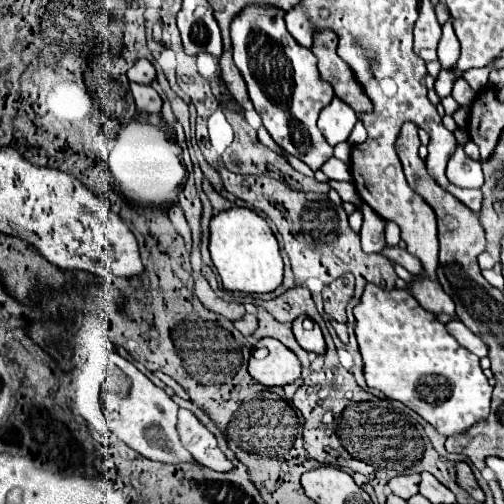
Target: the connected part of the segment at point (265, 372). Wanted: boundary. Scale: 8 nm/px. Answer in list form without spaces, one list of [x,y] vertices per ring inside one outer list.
[[[261,339],[257,347],[265,347],[269,353],[265,359],[251,357],[249,375],[261,385],[287,385],[301,377],[301,363],[283,343],[277,339]]]

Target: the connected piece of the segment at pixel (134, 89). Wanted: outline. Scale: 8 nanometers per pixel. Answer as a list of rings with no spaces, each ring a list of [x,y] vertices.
[[[131,83],[131,93],[135,97],[137,109],[145,113],[161,113],[161,97],[151,85],[139,85]]]

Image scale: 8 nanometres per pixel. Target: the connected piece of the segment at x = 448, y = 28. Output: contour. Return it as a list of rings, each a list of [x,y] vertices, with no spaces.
[[[451,21],[443,25],[443,35],[441,35],[441,41],[439,41],[439,47],[437,47],[437,59],[439,59],[443,69],[455,69],[457,67],[459,41],[455,37]]]

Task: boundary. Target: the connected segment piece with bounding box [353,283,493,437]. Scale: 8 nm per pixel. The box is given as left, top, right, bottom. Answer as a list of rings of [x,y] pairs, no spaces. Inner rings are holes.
[[[367,283],[365,293],[359,305],[353,309],[353,313],[357,319],[355,337],[359,343],[359,351],[363,355],[365,381],[369,387],[385,393],[389,399],[407,405],[445,437],[463,433],[479,419],[485,419],[489,415],[493,387],[487,383],[487,377],[479,367],[479,357],[461,347],[447,333],[445,325],[437,321],[433,313],[425,311],[407,289],[385,291],[373,283]]]

